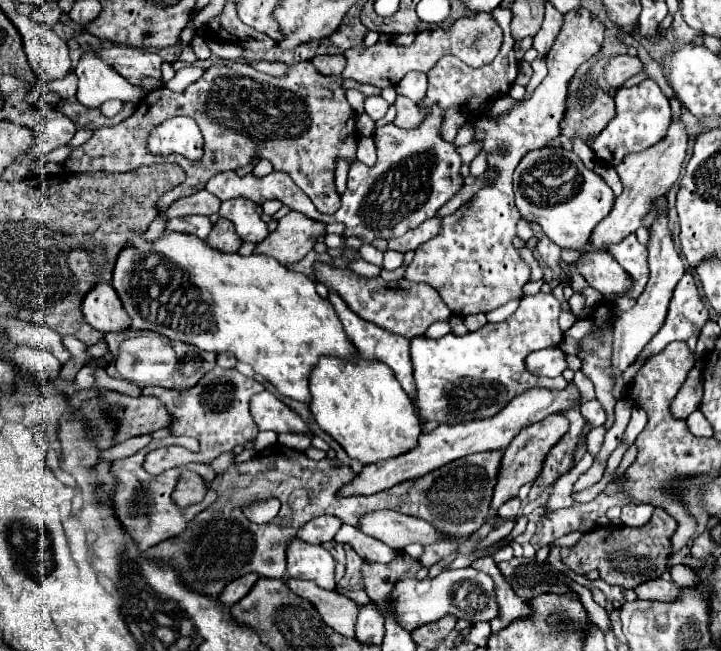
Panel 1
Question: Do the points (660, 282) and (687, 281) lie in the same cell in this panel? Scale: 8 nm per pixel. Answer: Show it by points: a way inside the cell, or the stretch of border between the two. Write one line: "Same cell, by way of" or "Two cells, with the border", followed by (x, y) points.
Two cells, with the border (636, 358), (643, 350), (643, 347), (659, 332), (660, 326), (663, 326), (673, 291), (677, 283), (687, 272)

